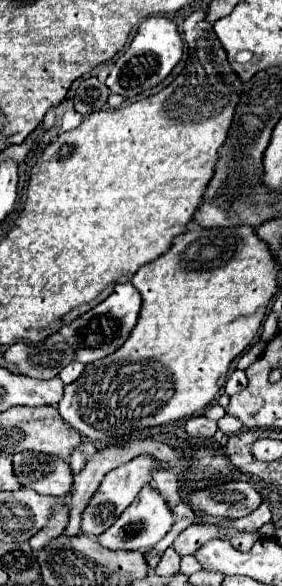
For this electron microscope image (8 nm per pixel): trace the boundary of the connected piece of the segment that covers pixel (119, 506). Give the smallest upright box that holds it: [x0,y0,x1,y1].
[83,455,159,535]

